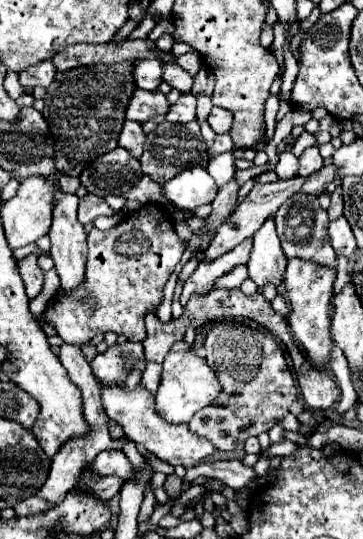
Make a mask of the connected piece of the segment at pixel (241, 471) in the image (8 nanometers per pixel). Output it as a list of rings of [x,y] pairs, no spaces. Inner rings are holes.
[[[216,461],[216,463],[200,463],[198,467],[188,469],[184,481],[198,483],[198,479],[202,479],[202,477],[220,479],[222,483],[226,483],[228,487],[238,491],[238,489],[246,487],[250,481],[254,481],[258,475],[256,475],[254,467],[248,467],[242,461]]]

